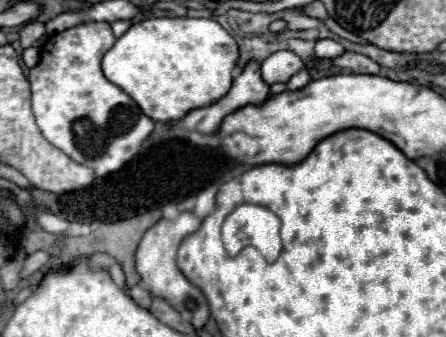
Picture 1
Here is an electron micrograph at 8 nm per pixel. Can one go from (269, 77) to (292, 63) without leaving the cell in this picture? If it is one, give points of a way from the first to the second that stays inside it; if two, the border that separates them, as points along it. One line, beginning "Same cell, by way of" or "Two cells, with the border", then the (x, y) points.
Same cell, by way of (288, 58)

